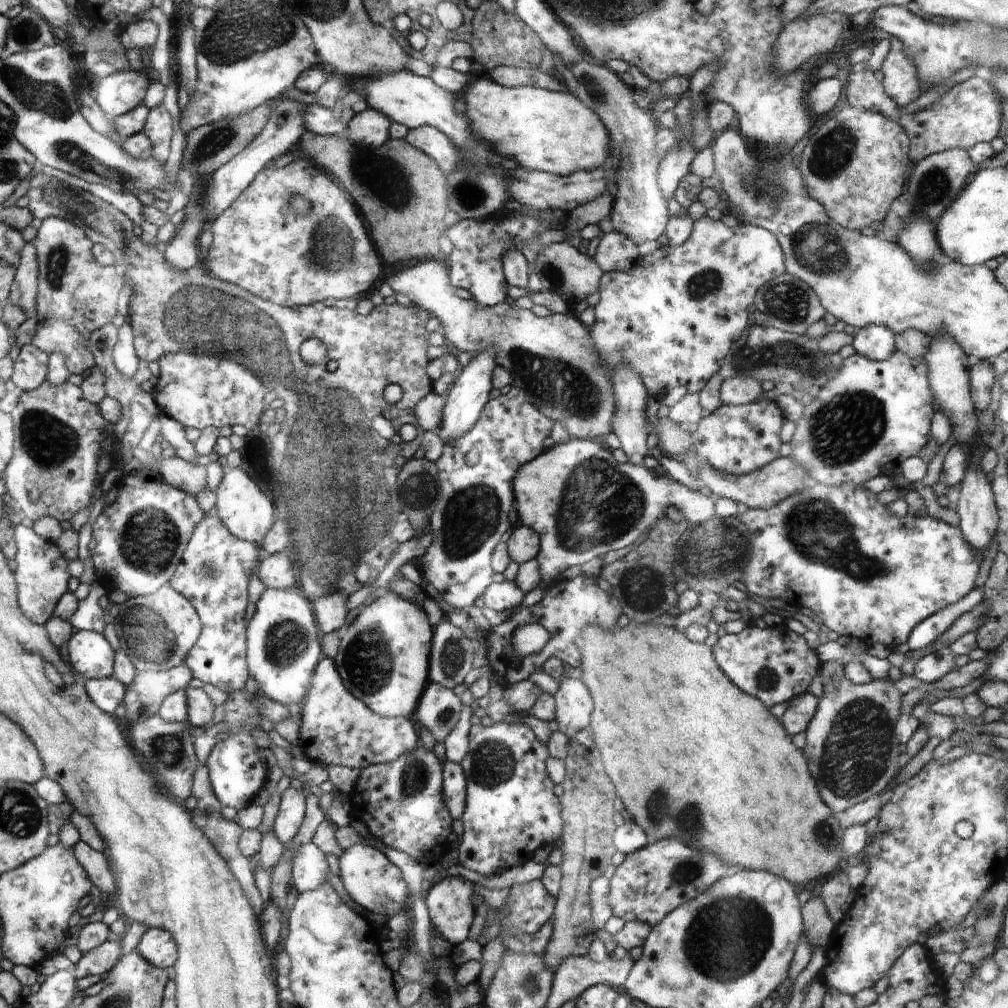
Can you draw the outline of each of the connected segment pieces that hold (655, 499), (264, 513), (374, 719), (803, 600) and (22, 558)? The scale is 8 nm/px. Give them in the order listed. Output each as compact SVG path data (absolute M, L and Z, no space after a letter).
M571 438L569 442L556 444L550 450L545 449L534 460L519 468L514 480L518 525L532 527L539 534L540 552L536 560L542 582L550 584L570 566L581 565L592 558L603 557L612 550L630 546L666 516L668 506L680 506L683 516L692 525L702 524L715 516L714 497L690 490L670 477L654 476L645 466L628 464L618 464L612 452L598 442Z
M240 467L231 468L215 492L217 500L214 508L224 526L227 526L227 529L233 535L242 540L257 545L262 544L268 532L274 526L274 508L272 508L270 500L258 490L258 484L251 478L251 475Z
M322 658L314 670L310 692L301 704L300 736L297 745L311 764L366 768L371 764L386 764L404 756L414 748L418 736L406 718L378 716L365 702L347 689L334 660Z
M812 482L806 484L805 488L792 497L788 497L784 502L779 503L772 509L753 509L739 507L740 512L736 518L740 520L740 526L748 530L749 540L752 543L752 558L747 561L743 570L742 580L744 589L754 596L764 596L764 598L782 598L792 604L800 604L804 608L810 608L814 614L822 618L822 622L834 630L839 636L855 636L865 644L871 642L889 643L893 650L908 640L912 629L919 622L931 616L935 612L958 602L964 598L974 588L980 564L984 560L984 555L978 555L973 548L964 540L960 527L949 525L948 523L935 520L928 514L924 517L898 517L886 510L884 506L877 502L877 496L864 487L855 485L853 482L844 483L840 486L826 486L822 483Z
M26 523L14 526L13 535L17 546L14 559L17 562L15 573L20 606L24 606L24 614L28 614L32 622L45 624L54 616L59 601L64 592L68 590L68 580L70 580L68 562L64 560L64 555L55 542L40 538L40 535L37 535Z

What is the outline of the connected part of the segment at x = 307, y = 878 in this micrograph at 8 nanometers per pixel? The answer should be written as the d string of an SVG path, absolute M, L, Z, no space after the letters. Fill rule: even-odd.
M312 841L302 843L291 854L291 886L299 894L323 885L328 870L326 855Z

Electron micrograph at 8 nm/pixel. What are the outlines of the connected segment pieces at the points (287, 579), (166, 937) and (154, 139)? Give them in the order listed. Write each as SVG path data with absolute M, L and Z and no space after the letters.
M280 553L263 560L263 564L259 566L258 577L268 589L284 590L294 586L296 582L292 562L288 560L286 554Z
M147 929L135 950L152 966L160 966L160 969L170 968L172 962L176 962L176 944L172 940L172 934L166 930Z
M163 104L149 109L142 131L151 142L151 156L160 163L165 163L170 154L173 127L172 117Z

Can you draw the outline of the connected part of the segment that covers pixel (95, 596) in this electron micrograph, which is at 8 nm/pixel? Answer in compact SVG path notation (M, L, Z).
M99 579L92 584L92 590L87 598L79 601L76 612L70 618L70 624L78 630L94 631L102 633L106 622L104 622L104 610L100 607L98 600L108 592L105 584Z

